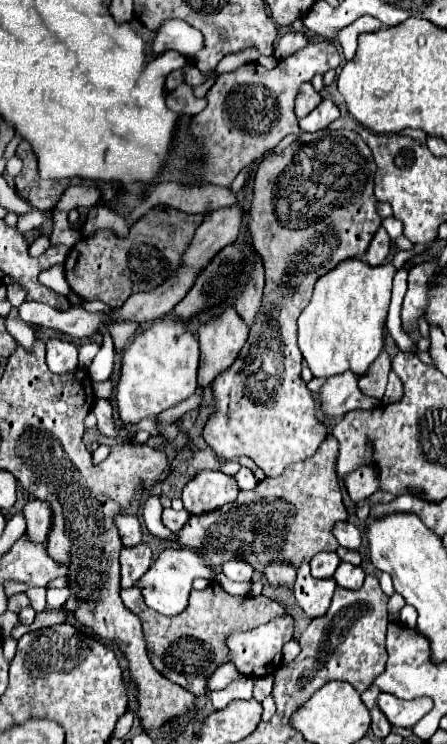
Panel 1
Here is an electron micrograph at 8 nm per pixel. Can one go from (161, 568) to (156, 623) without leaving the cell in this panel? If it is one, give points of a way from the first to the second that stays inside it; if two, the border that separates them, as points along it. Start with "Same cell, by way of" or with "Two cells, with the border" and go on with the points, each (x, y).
Two cells, with the border (136, 585), (141, 590), (144, 603), (149, 608), (165, 616), (176, 616), (183, 612), (188, 606), (192, 589)

